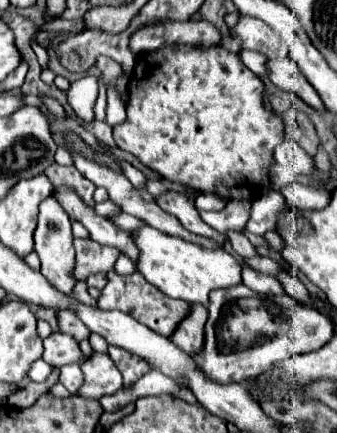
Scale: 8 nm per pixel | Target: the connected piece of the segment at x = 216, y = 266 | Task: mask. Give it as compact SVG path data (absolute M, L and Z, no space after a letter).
M144 226L134 234L136 234L136 238L134 238L136 246L140 250L140 258L136 264L138 270L152 286L162 290L170 298L180 298L180 300L186 300L192 304L208 306L208 294L212 290L232 288L242 282L240 280L242 266L236 262L236 258L232 254L228 254L222 248L206 250L198 244L190 244L182 238L174 238L164 232L158 232L152 226Z

